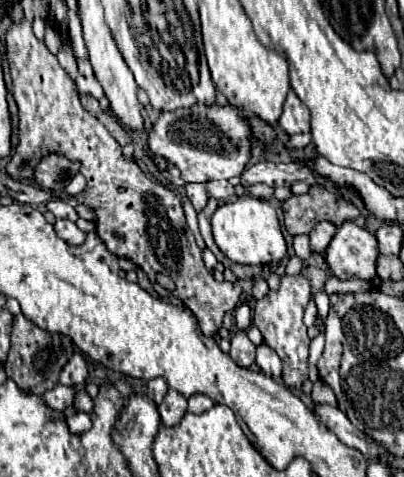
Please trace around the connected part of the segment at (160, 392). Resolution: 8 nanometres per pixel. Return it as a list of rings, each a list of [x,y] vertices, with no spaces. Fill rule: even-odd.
[[[163,377],[151,379],[151,381],[147,383],[147,395],[149,395],[157,405],[163,401],[165,393],[167,393],[167,381],[165,381]]]

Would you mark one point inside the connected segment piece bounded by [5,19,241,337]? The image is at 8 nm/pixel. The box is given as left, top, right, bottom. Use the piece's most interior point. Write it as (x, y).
(154, 235)

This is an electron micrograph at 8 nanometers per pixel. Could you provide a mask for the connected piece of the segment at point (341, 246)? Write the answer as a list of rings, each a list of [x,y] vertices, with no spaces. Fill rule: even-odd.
[[[345,221],[341,227],[337,227],[337,233],[325,253],[329,269],[339,279],[359,277],[371,281],[377,275],[377,257],[377,237],[359,227],[355,221]]]

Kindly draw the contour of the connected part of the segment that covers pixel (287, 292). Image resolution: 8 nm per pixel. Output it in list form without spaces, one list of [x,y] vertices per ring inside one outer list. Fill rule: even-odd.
[[[283,275],[277,291],[269,291],[265,299],[257,301],[253,311],[253,325],[261,331],[263,343],[269,345],[283,361],[283,381],[287,387],[301,387],[309,377],[309,337],[307,327],[303,323],[303,313],[311,295],[311,283],[305,275]]]

